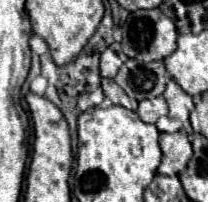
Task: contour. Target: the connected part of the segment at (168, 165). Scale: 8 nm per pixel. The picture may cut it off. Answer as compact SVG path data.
M184 131L160 133L160 149L162 149L162 163L158 167L158 173L162 175L182 173L192 157L192 145Z

